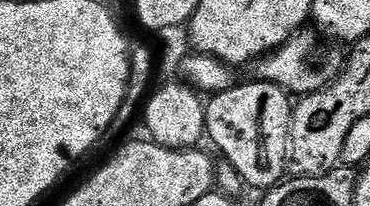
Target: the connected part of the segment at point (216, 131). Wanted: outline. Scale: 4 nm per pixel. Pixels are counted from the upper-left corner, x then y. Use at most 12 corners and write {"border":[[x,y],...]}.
{"border":[[260,81],[205,103],[205,134],[246,188],[287,175],[289,92]]}

